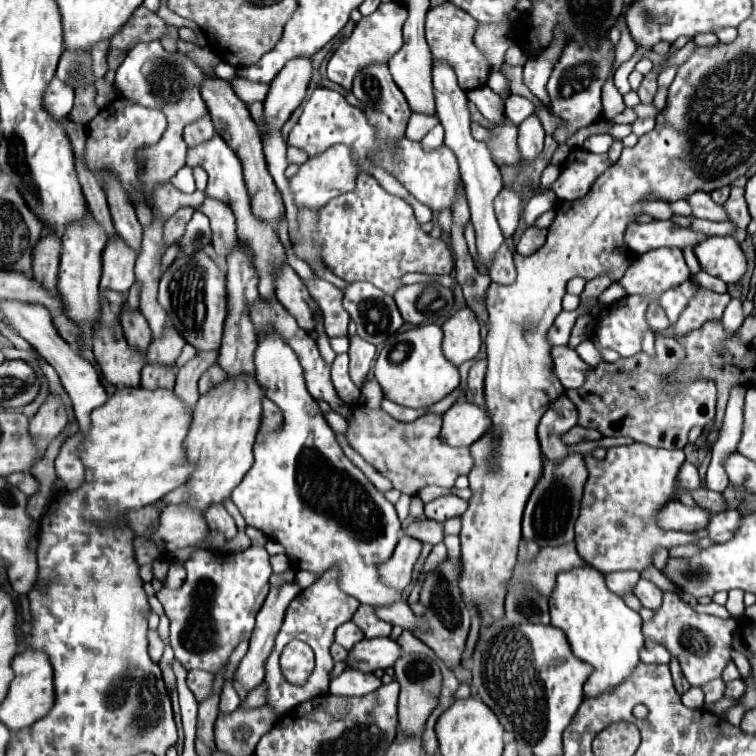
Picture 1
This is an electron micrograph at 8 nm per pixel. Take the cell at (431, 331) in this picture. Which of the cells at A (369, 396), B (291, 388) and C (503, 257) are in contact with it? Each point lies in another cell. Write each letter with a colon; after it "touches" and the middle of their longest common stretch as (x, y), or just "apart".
A: touches (380, 387)
B: apart
C: apart

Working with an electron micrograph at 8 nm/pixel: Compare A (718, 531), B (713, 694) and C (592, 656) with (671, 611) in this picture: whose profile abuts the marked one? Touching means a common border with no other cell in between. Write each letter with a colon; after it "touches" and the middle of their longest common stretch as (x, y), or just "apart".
A: apart
B: touches (710, 680)
C: touches (642, 632)

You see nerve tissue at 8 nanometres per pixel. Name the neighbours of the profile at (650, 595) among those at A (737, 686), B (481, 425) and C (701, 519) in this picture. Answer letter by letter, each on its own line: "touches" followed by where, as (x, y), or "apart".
A: apart
B: apart
C: apart

